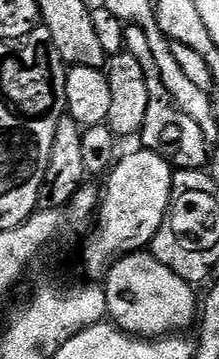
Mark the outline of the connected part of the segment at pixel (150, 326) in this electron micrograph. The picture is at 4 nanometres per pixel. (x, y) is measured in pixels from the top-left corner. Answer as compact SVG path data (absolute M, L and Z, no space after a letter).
M146 250L136 251L116 259L106 272L105 290L107 293L107 315L110 322L122 331L140 337L161 337L179 333L196 322L196 288L187 283L173 269L161 265Z

